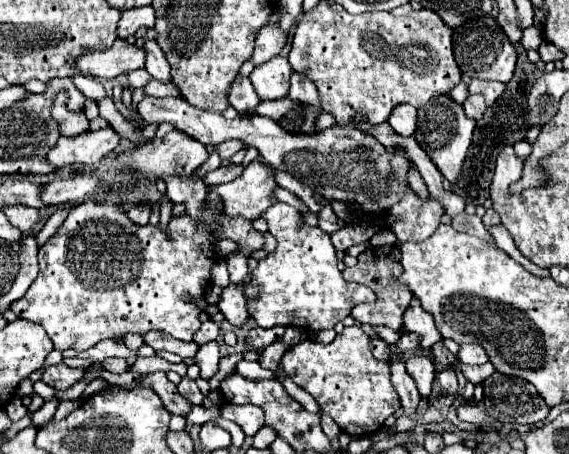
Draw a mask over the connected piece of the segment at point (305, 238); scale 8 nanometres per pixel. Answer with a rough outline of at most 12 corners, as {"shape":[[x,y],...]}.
{"shape":[[285,203],[265,211],[277,251],[251,273],[259,327],[333,329],[377,301],[347,283],[329,235]]}

